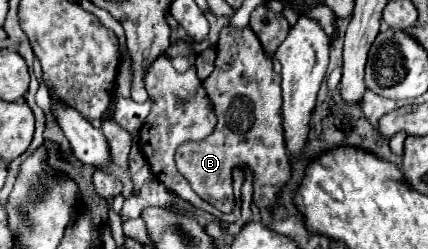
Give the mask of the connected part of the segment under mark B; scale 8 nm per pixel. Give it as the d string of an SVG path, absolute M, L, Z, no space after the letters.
M226 24L220 30L218 40L218 58L216 68L210 78L204 80L204 88L208 92L208 98L214 104L218 124L210 136L198 142L182 144L180 150L176 150L176 166L180 174L184 174L196 194L200 194L208 204L216 206L222 213L230 213L236 202L232 187L232 168L248 164L254 172L254 204L260 206L262 220L270 220L270 206L276 204L280 186L284 186L290 180L290 160L284 144L284 128L282 128L282 90L280 90L280 74L272 70L272 60L260 46L260 40L256 40L256 34L250 26L236 28L232 24Z

